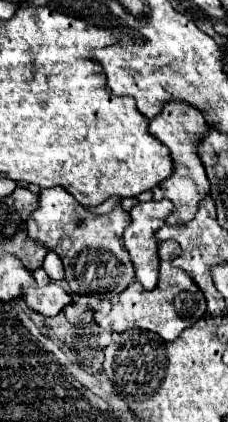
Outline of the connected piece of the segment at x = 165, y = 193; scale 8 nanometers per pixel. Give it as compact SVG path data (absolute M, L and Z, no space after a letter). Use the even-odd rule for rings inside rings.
M167 101L161 111L149 121L149 133L171 151L173 159L173 173L151 189L153 199L169 199L175 205L175 211L167 217L169 225L181 225L181 221L191 221L193 213L197 211L199 199L209 195L209 181L195 151L197 137L205 133L205 117L199 109L185 101Z

